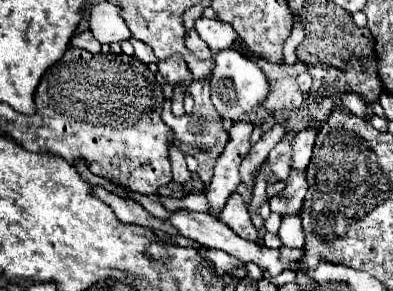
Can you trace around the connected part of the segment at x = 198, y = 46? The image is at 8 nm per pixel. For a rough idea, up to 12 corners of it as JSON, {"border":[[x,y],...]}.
{"border":[[194,30],[186,32],[186,48],[200,60],[210,60],[212,50]]}

